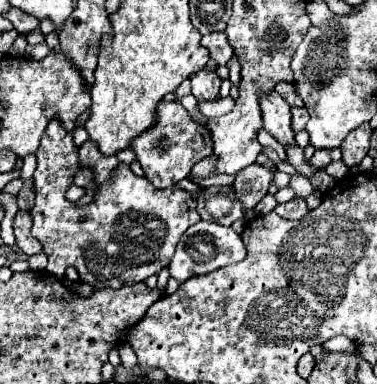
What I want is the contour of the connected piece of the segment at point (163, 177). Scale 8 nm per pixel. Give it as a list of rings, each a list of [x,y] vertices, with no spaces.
[[[161,101],[157,105],[155,113],[155,125],[137,135],[131,141],[131,149],[137,155],[137,161],[141,163],[145,177],[157,187],[165,189],[171,187],[173,183],[185,179],[191,173],[191,167],[201,161],[203,157],[211,155],[213,143],[211,135],[205,125],[195,123],[191,115],[185,111],[185,107],[177,101]]]

